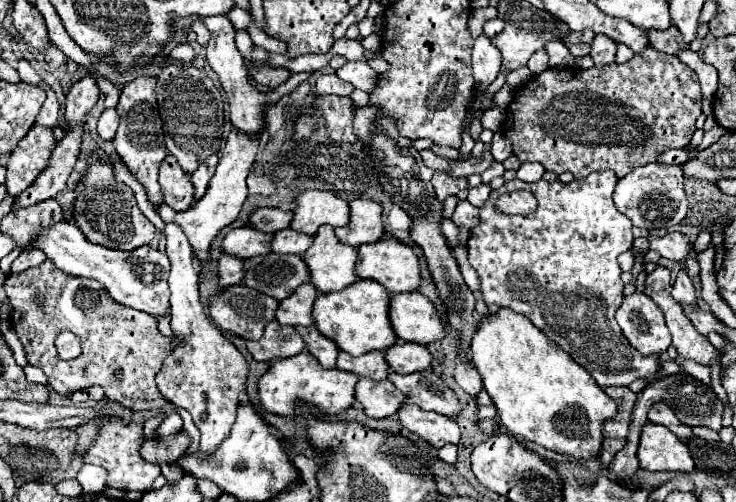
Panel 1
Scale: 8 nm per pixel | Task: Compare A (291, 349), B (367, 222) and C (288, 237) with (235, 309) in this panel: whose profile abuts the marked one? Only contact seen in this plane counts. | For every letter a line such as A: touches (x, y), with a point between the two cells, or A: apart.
A: touches (262, 333)
B: apart
C: apart

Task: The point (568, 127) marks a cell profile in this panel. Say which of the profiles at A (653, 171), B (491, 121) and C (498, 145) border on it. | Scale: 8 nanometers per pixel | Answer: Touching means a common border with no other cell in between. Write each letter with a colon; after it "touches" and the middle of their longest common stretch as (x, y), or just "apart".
A: touches (636, 168)
B: touches (505, 120)
C: touches (508, 140)

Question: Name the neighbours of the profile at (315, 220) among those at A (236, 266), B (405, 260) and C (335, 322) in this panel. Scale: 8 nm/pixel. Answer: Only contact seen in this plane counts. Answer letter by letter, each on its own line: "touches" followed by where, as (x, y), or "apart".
A: apart
B: apart
C: apart

